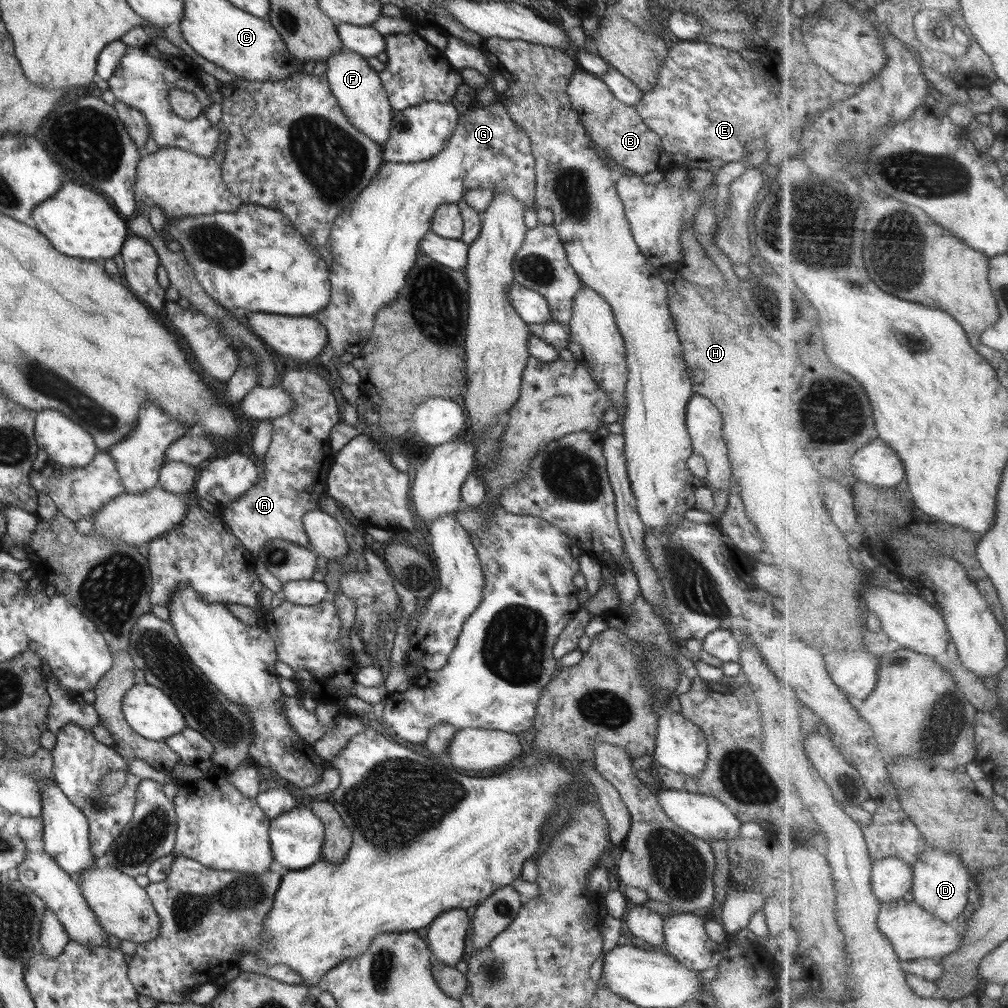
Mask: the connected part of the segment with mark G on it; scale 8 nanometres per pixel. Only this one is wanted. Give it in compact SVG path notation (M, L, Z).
M474 99L469 110L460 114L458 127L442 152L430 160L412 164L383 161L370 184L334 219L327 242L332 254L328 275L330 302L312 316L326 327L326 348L332 350L336 357L344 353L356 356L370 339L376 313L392 304L406 284L408 272L412 270L416 256L421 254L420 241L430 231L431 218L438 206L457 203L466 191L482 187L492 192L504 189L512 193L526 209L534 207L535 160L529 136L510 118L500 99L489 106L478 106Z

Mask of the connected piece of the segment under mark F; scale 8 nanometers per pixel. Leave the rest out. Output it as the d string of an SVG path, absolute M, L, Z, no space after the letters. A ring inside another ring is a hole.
M345 48L331 56L325 63L328 65L328 69L323 74L329 82L332 94L344 111L347 121L375 144L383 146L391 135L390 127L393 123L394 110L390 106L379 72L368 64L364 56Z

